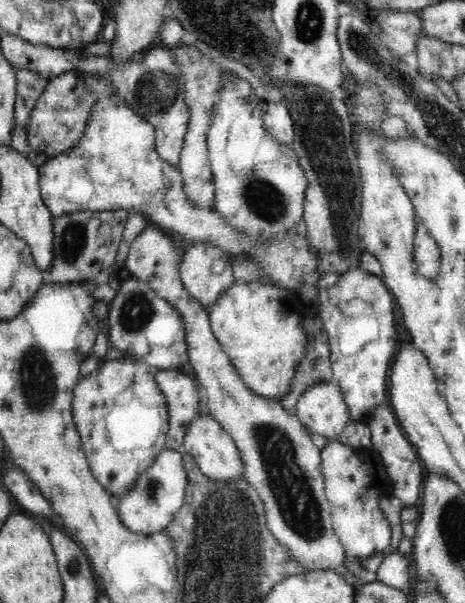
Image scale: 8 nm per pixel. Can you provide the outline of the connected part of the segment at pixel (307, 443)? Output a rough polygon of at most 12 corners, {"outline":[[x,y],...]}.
{"outline":[[146,227],[124,267],[186,323],[210,415],[268,528],[310,570],[343,570],[321,451],[255,394],[184,288],[181,248]]}

